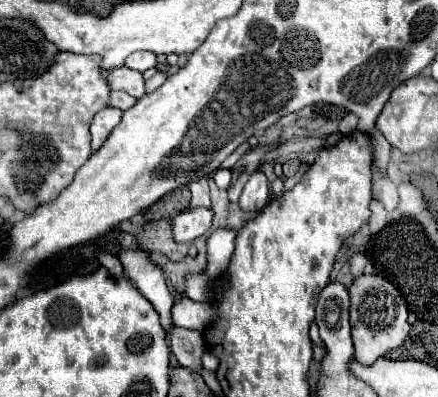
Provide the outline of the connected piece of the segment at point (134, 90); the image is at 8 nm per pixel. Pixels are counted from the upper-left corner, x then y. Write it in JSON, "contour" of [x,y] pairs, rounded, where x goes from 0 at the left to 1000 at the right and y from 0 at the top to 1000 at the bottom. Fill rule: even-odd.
{"contour":[[[288,166],[251,176],[247,181],[247,212],[251,212],[251,227],[283,227],[306,247],[324,247],[333,237],[324,181],[297,176]]]}

